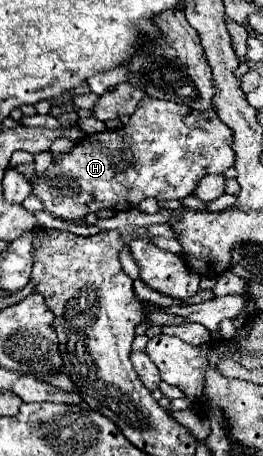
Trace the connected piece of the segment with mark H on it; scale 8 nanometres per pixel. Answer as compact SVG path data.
M142 98L130 122L116 130L104 130L98 134L88 134L74 144L66 154L58 154L54 162L44 170L44 174L32 184L32 194L42 200L44 208L56 218L68 222L82 222L90 212L98 210L130 210L136 208L144 198L162 200L182 200L192 194L196 184L206 174L220 174L234 164L232 152L232 130L218 120L216 112L198 112L186 108L186 104L176 104L168 100Z

